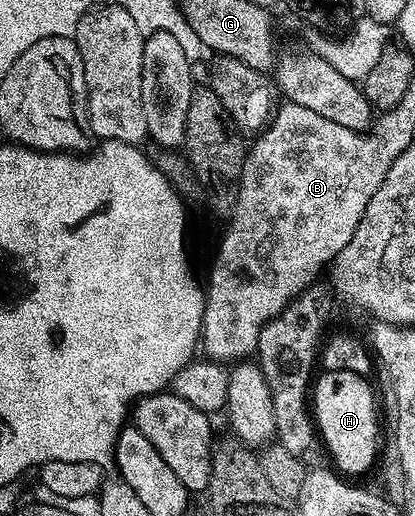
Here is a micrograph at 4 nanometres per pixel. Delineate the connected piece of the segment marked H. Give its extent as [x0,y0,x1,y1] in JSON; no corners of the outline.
[311,370,379,478]

